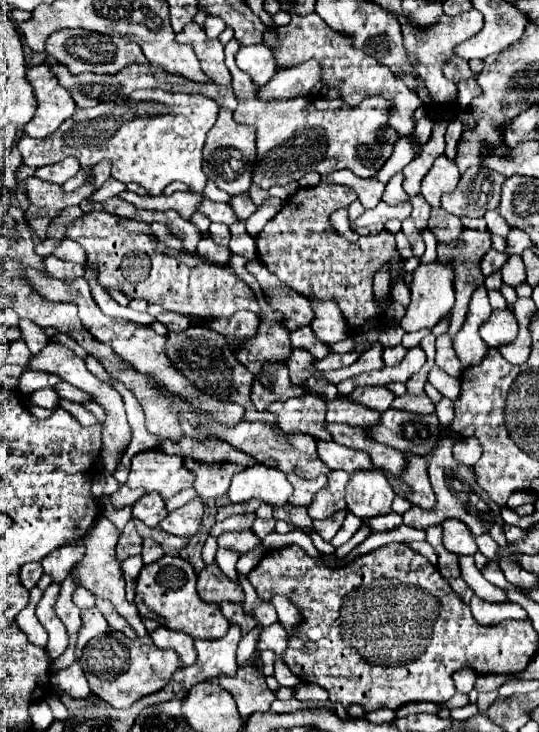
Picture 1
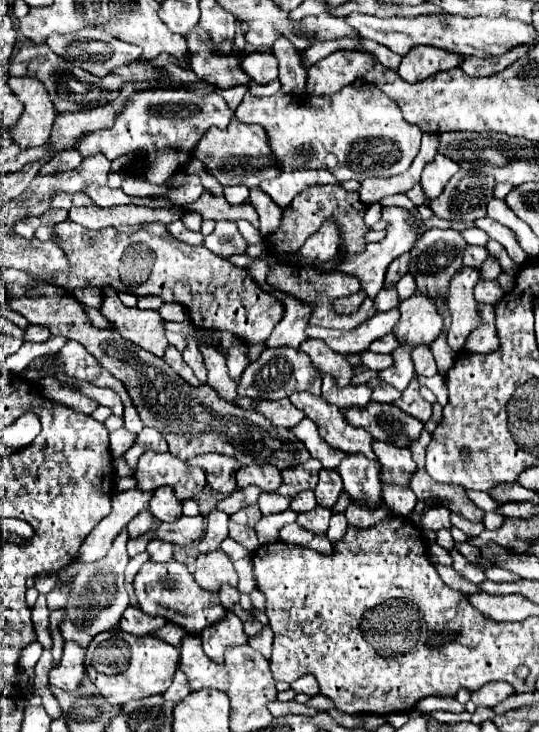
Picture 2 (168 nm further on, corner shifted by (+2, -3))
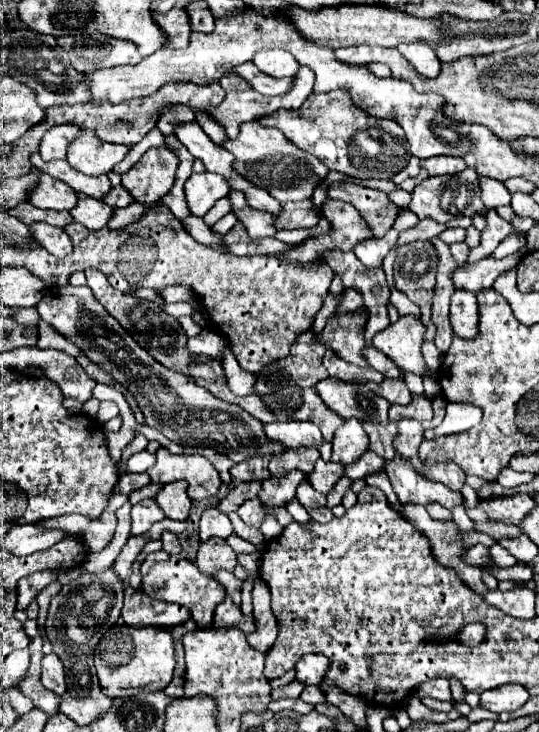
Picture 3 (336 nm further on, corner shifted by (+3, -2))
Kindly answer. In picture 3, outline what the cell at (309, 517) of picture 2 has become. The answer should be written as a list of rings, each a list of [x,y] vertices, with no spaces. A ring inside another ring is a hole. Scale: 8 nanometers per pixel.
[[[302,480],[302,484],[296,488],[296,498],[298,498],[298,502],[300,502],[306,510],[326,506],[326,496],[320,494],[318,490],[314,490],[308,480]]]

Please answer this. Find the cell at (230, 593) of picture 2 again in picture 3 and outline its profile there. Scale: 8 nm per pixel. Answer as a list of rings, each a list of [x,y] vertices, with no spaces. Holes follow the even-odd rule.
[[[220,570],[220,574],[216,574],[216,580],[226,588],[226,594],[236,604],[240,604],[240,586],[242,586],[242,580],[238,580],[232,572],[226,572],[226,570]]]

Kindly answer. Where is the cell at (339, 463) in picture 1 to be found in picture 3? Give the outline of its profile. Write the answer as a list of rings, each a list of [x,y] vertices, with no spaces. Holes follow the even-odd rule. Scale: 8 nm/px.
[[[272,422],[264,424],[264,434],[288,448],[318,448],[322,458],[328,458],[330,454],[330,444],[324,442],[318,426],[312,422]]]

